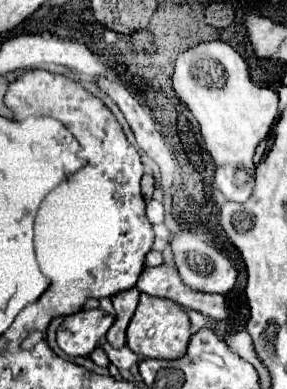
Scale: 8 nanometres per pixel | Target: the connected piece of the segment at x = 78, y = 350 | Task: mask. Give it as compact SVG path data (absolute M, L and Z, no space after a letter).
M80 310L64 318L58 328L58 346L68 356L88 356L110 330L114 318L104 310Z

